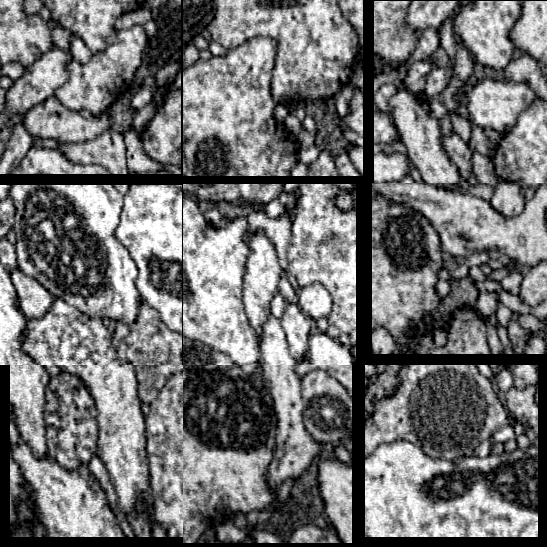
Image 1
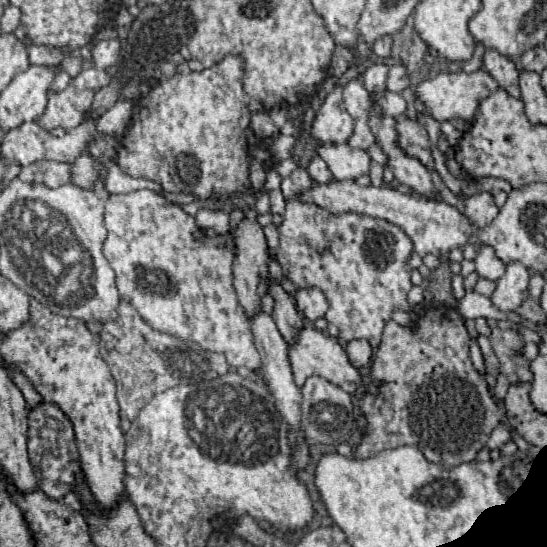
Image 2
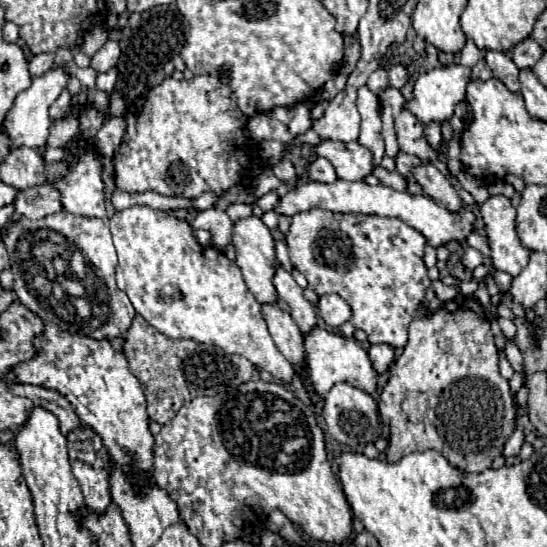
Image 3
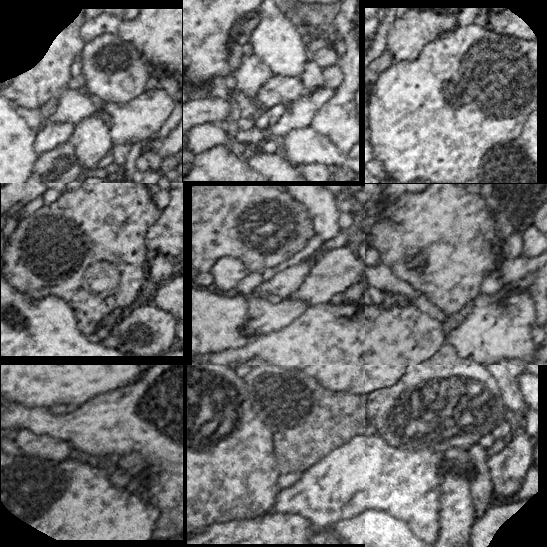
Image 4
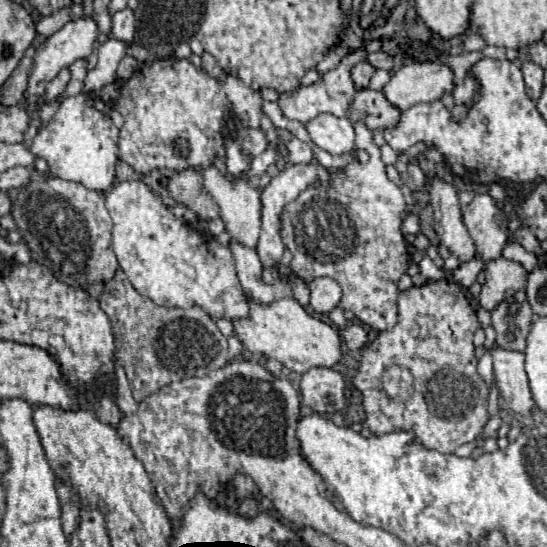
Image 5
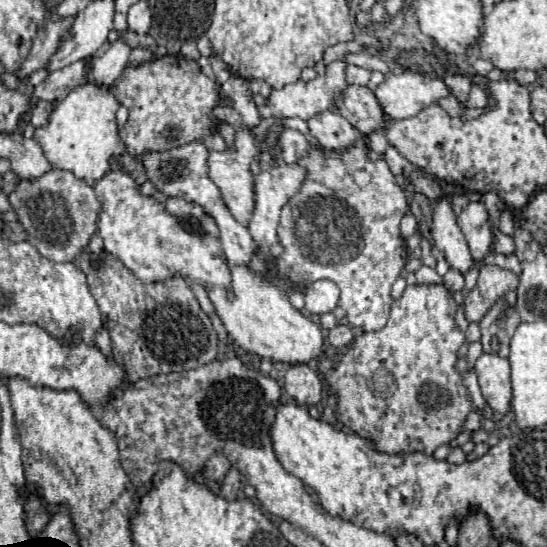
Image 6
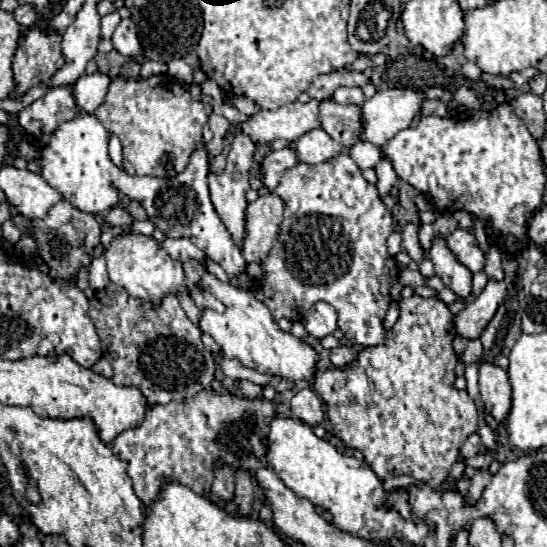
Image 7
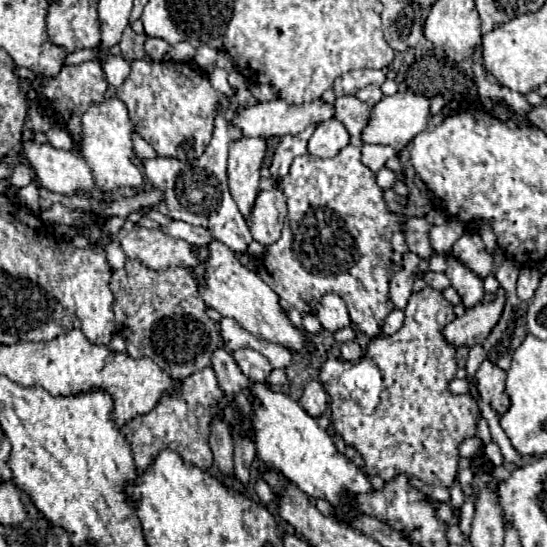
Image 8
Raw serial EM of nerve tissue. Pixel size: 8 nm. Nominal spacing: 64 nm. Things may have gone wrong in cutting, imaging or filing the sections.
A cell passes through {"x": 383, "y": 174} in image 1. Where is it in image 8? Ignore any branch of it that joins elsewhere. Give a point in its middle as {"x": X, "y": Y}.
{"x": 328, "y": 140}

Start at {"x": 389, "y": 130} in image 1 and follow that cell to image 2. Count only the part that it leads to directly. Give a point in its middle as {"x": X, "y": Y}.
{"x": 333, "y": 125}

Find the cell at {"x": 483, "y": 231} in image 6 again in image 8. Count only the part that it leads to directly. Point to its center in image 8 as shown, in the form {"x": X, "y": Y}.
{"x": 470, "y": 251}

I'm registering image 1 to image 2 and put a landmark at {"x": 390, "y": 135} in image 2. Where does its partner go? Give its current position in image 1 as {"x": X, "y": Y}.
{"x": 422, "y": 139}

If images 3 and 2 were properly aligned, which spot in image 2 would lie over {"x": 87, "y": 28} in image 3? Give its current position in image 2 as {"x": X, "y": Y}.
{"x": 92, "y": 16}

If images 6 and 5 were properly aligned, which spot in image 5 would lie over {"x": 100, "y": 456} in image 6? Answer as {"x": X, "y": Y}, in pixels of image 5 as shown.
{"x": 124, "y": 468}

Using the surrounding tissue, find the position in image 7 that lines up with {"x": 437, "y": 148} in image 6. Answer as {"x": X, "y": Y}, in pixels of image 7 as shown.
{"x": 428, "y": 161}

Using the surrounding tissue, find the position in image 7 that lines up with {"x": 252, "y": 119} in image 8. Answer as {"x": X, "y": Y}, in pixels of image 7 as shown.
{"x": 230, "y": 129}

